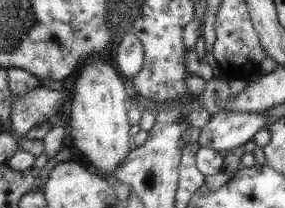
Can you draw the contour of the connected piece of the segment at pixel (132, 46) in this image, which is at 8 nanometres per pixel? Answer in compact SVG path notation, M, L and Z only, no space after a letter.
M126 32L121 37L114 54L114 62L118 72L121 72L126 80L132 79L141 71L143 48L141 42L131 32Z

